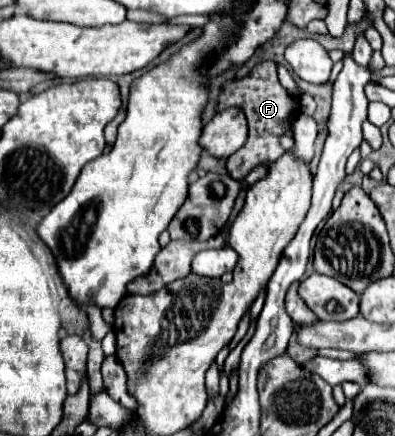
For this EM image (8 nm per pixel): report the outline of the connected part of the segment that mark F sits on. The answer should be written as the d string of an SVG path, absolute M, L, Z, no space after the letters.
M271 60L259 62L257 66L253 66L245 78L241 78L241 80L233 78L223 84L219 102L217 102L217 112L227 110L227 108L243 110L243 114L249 122L247 144L233 158L227 160L227 172L231 178L241 180L259 162L275 162L275 158L281 158L285 154L285 150L281 148L281 136L285 134L285 124L293 124L297 120L299 104L281 86L281 82L277 78L277 68Z

